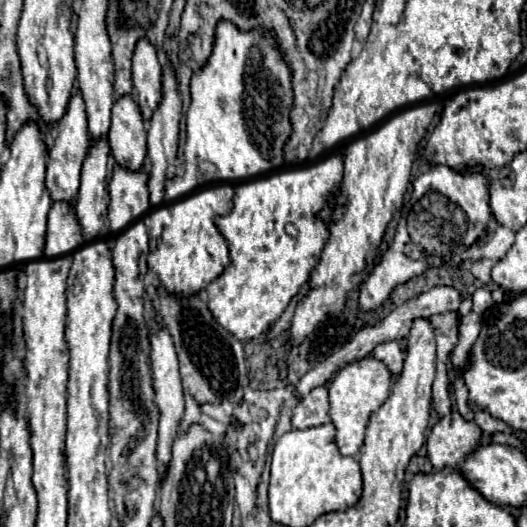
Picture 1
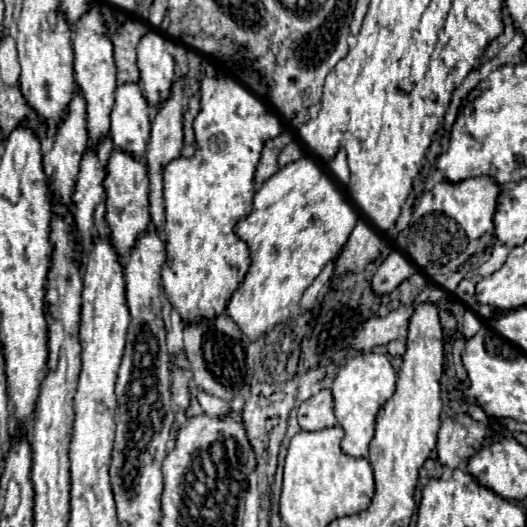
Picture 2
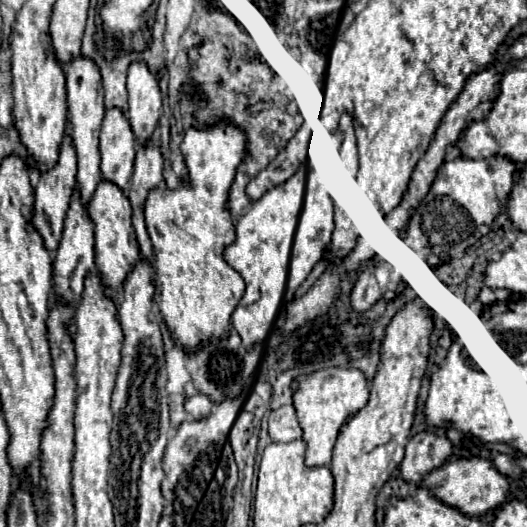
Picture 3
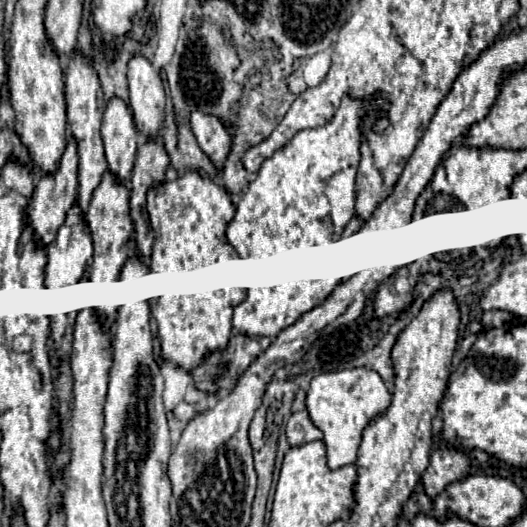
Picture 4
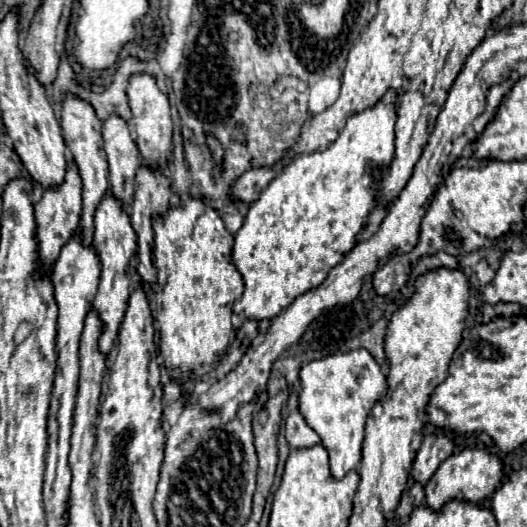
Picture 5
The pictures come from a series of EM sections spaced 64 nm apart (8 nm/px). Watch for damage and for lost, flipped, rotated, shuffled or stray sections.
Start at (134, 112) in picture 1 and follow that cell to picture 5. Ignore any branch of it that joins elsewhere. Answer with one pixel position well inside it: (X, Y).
(123, 155)

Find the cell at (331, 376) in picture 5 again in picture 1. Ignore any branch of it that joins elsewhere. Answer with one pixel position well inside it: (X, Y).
(362, 386)

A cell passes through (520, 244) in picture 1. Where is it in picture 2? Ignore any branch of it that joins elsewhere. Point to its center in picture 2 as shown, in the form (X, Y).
(524, 275)

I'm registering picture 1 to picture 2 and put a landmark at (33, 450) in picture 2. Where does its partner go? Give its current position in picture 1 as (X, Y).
(29, 453)

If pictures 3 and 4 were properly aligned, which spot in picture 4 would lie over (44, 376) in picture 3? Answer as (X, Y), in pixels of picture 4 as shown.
(39, 382)

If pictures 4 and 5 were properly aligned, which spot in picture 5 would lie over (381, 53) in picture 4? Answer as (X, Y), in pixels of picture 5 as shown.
(383, 73)

